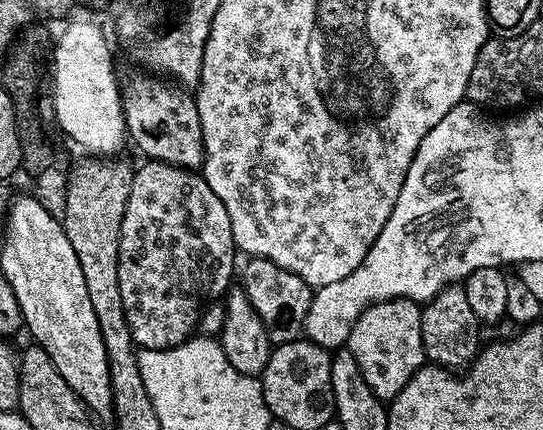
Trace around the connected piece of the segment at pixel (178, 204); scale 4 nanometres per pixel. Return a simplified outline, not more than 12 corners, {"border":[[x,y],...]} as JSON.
{"border":[[199,171],[132,173],[118,290],[173,348],[233,287],[230,214]]}

